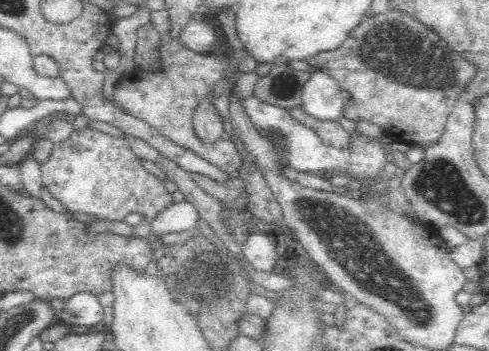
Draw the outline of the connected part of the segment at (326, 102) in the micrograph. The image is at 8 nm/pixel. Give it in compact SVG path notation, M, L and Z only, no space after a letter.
M319 69L311 73L311 79L303 87L303 111L317 121L331 121L339 125L339 119L345 117L345 105L341 97L341 87L323 75Z

